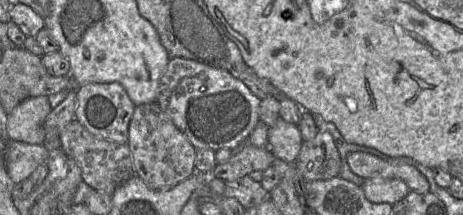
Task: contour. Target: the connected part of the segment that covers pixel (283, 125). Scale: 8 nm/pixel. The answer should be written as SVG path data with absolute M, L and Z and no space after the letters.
M281 117L268 130L268 146L275 158L294 163L303 143L297 125L284 121Z

